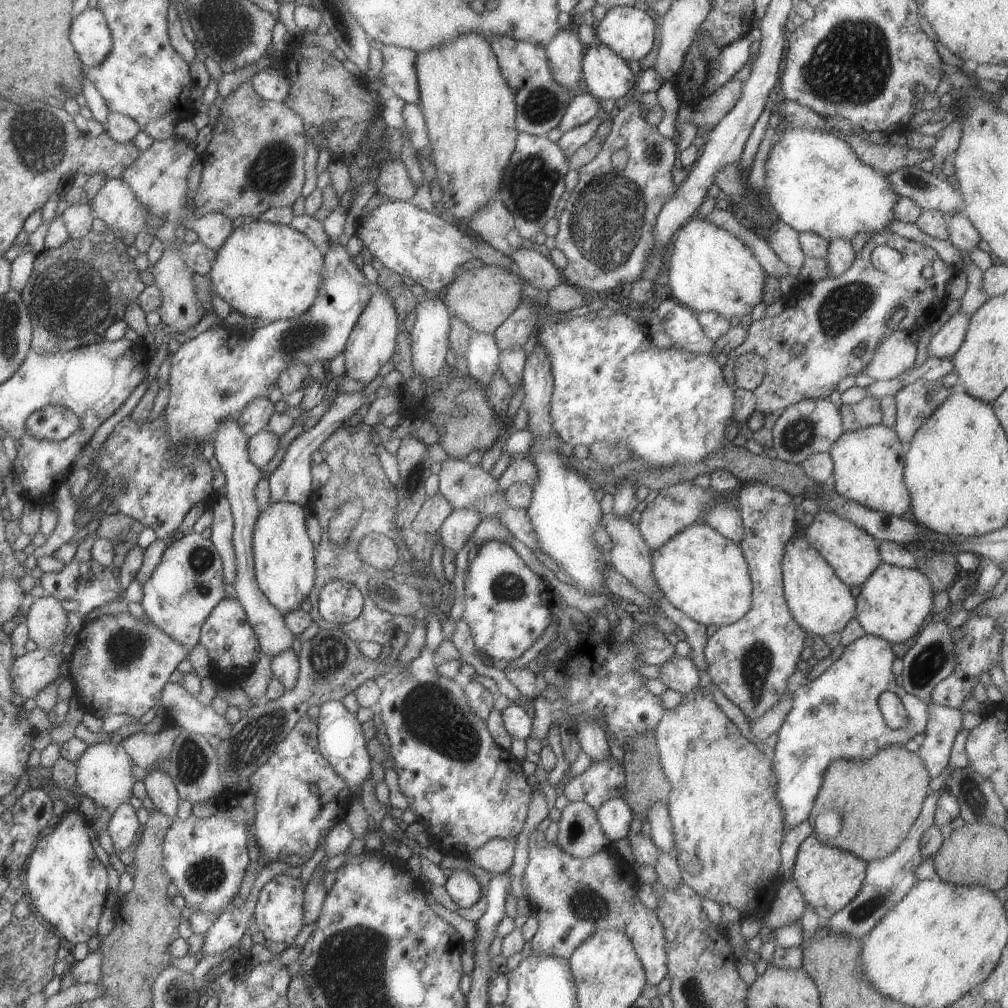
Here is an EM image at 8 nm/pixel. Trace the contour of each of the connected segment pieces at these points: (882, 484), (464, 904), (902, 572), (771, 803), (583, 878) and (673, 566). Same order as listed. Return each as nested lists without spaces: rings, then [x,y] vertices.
[[[883,424],[843,432],[828,452],[832,460],[829,484],[844,499],[855,501],[872,511],[899,517],[909,510],[911,504],[903,482],[905,449],[895,430]]]
[[[455,869],[446,879],[444,888],[458,908],[469,908],[481,896],[479,882],[466,870]]]
[[[881,563],[860,586],[855,618],[865,634],[888,643],[905,642],[916,636],[933,608],[933,591],[927,577],[917,569],[904,569]]]
[[[708,686],[698,687],[685,693],[681,701],[674,708],[665,709],[654,728],[654,739],[656,742],[658,759],[662,766],[664,775],[671,787],[668,796],[668,815],[674,834],[674,847],[676,848],[676,861],[680,868],[682,884],[692,888],[700,897],[711,900],[718,904],[727,904],[735,908],[740,916],[754,916],[759,908],[759,902],[765,896],[770,887],[770,880],[778,873],[780,863],[780,844],[786,828],[784,827],[782,808],[777,804],[775,796],[776,776],[772,769],[771,761],[767,760],[763,752],[755,746],[755,740],[750,740],[741,733],[735,724],[727,718],[719,706],[713,701],[713,696]]]
[[[536,828],[528,834],[528,862],[522,875],[521,886],[523,896],[529,903],[531,915],[538,922],[537,930],[530,939],[530,952],[568,959],[573,950],[593,933],[615,929],[625,934],[633,945],[643,967],[646,983],[656,986],[667,975],[664,928],[658,921],[656,912],[639,901],[631,867],[627,868],[607,849],[601,849],[587,858],[580,859],[569,856],[557,846],[556,842],[554,843],[548,843],[544,838],[544,832],[536,832]]]
[[[697,522],[689,525],[687,528],[683,529],[680,533],[672,536],[665,544],[662,544],[655,551],[651,551],[652,558],[652,576],[654,577],[654,582],[657,584],[658,588],[665,595],[665,598],[675,607],[678,608],[683,614],[686,614],[691,620],[698,622],[699,624],[707,626],[708,624],[714,624],[717,627],[722,627],[723,625],[730,625],[731,623],[737,622],[751,606],[751,591],[752,582],[748,573],[748,566],[746,560],[744,559],[742,550],[739,548],[738,543],[725,538],[720,535],[716,530],[713,530],[709,525],[704,522]]]

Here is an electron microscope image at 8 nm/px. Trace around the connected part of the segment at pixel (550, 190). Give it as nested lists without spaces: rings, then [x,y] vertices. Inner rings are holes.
[[[518,132],[514,145],[510,159],[503,169],[496,198],[511,213],[516,231],[522,238],[532,239],[545,226],[547,220],[555,218],[555,204],[565,190],[563,178],[570,168],[561,148],[546,135]]]

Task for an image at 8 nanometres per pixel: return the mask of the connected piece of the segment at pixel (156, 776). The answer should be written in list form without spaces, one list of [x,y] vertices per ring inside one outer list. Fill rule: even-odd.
[[[161,767],[149,768],[147,772],[142,781],[146,796],[149,797],[155,809],[167,815],[170,819],[175,819],[177,802],[180,798],[173,781]]]

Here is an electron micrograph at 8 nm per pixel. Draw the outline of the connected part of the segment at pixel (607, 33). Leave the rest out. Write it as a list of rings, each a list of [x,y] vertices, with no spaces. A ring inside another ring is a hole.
[[[622,6],[608,8],[602,20],[593,25],[594,42],[609,47],[624,61],[637,62],[651,50],[655,24],[645,8]]]

